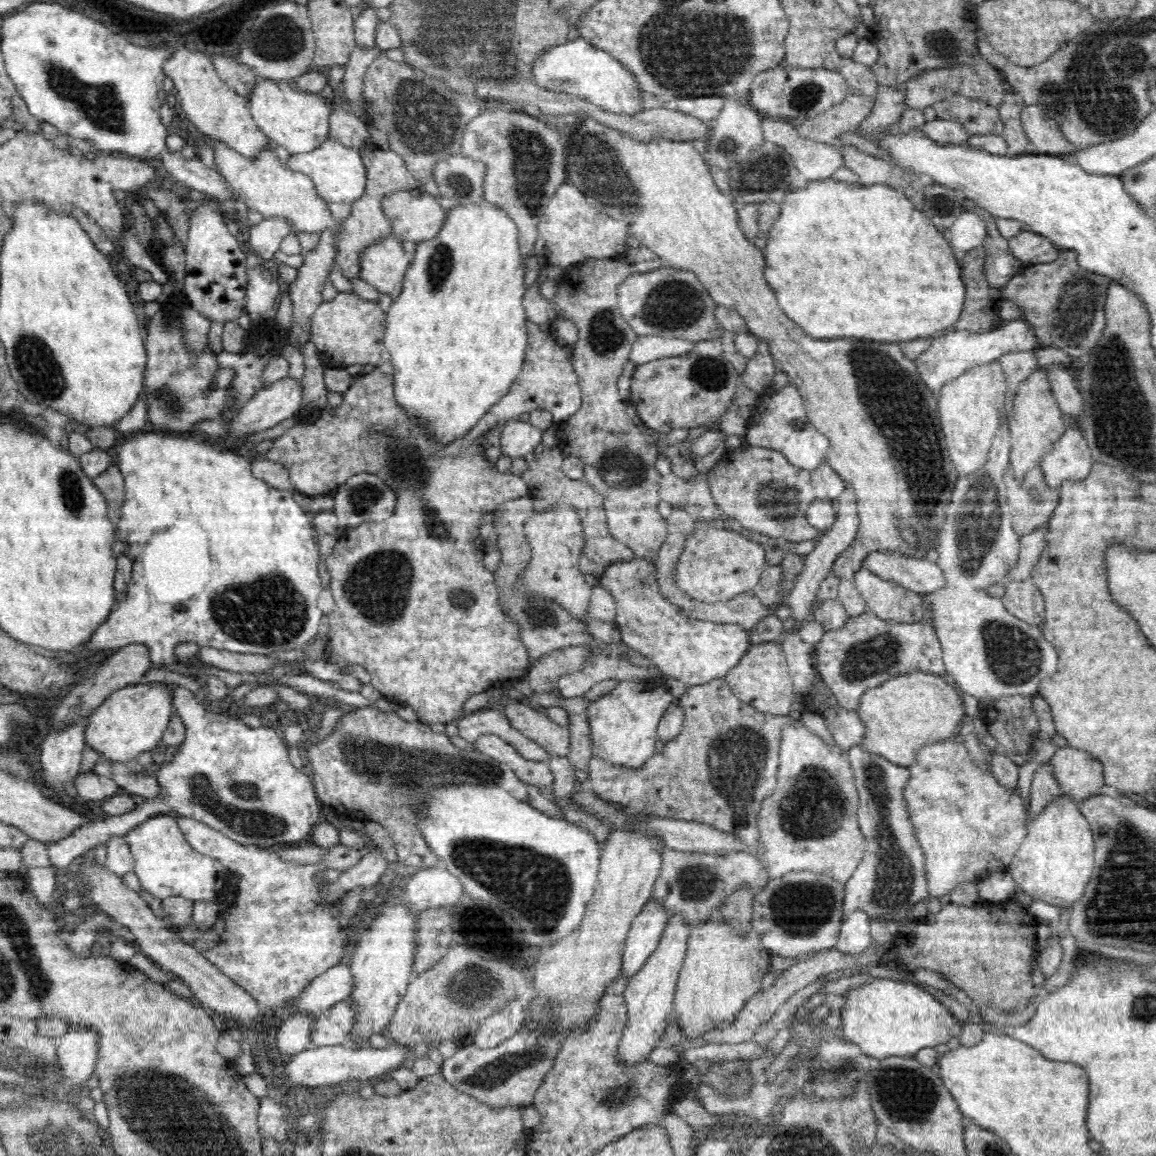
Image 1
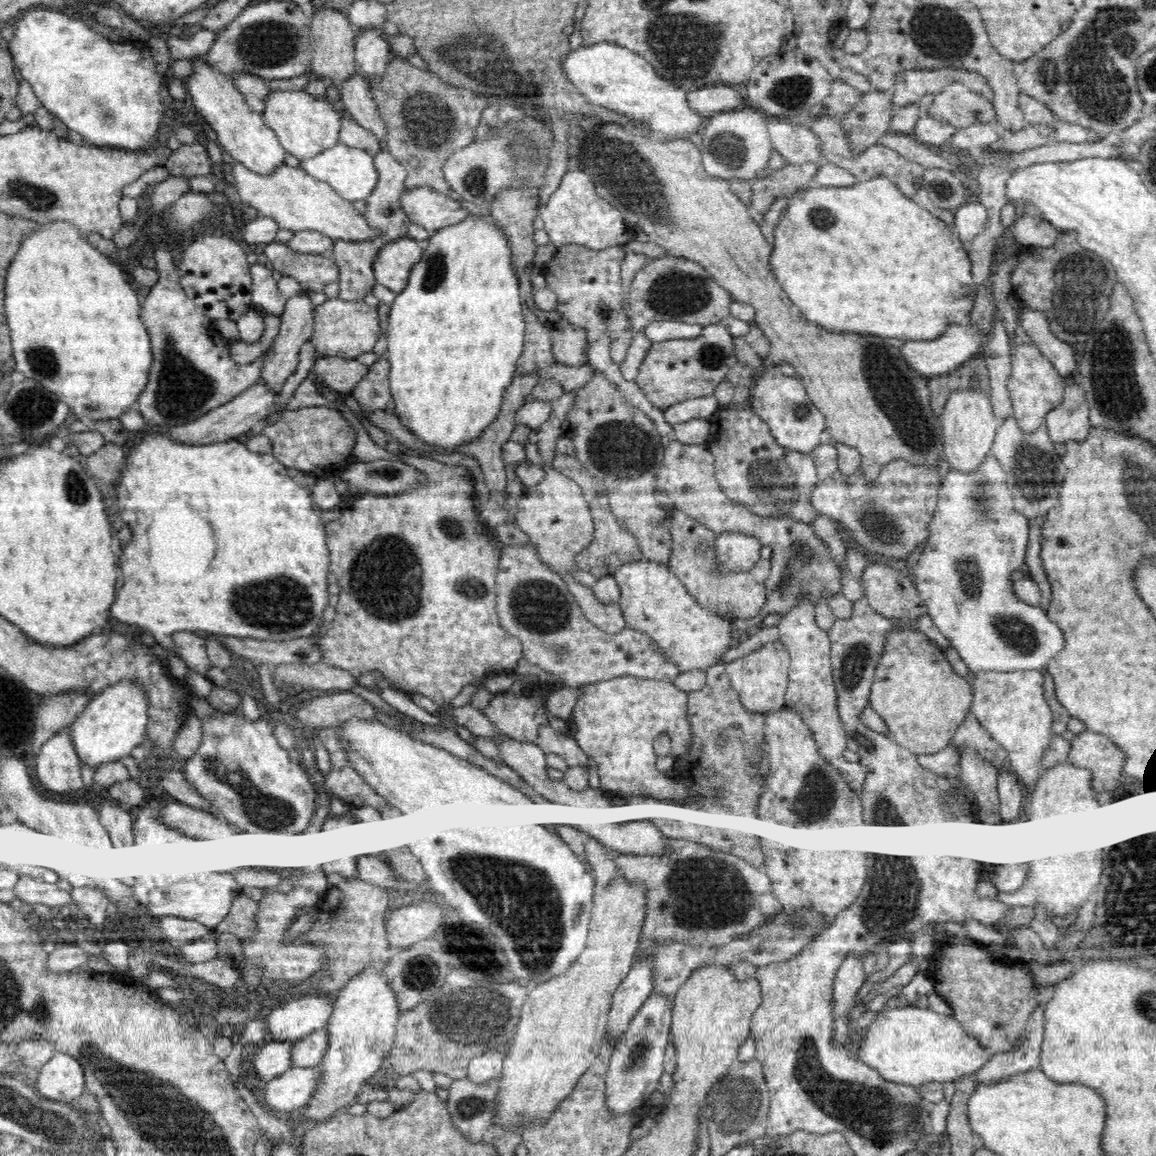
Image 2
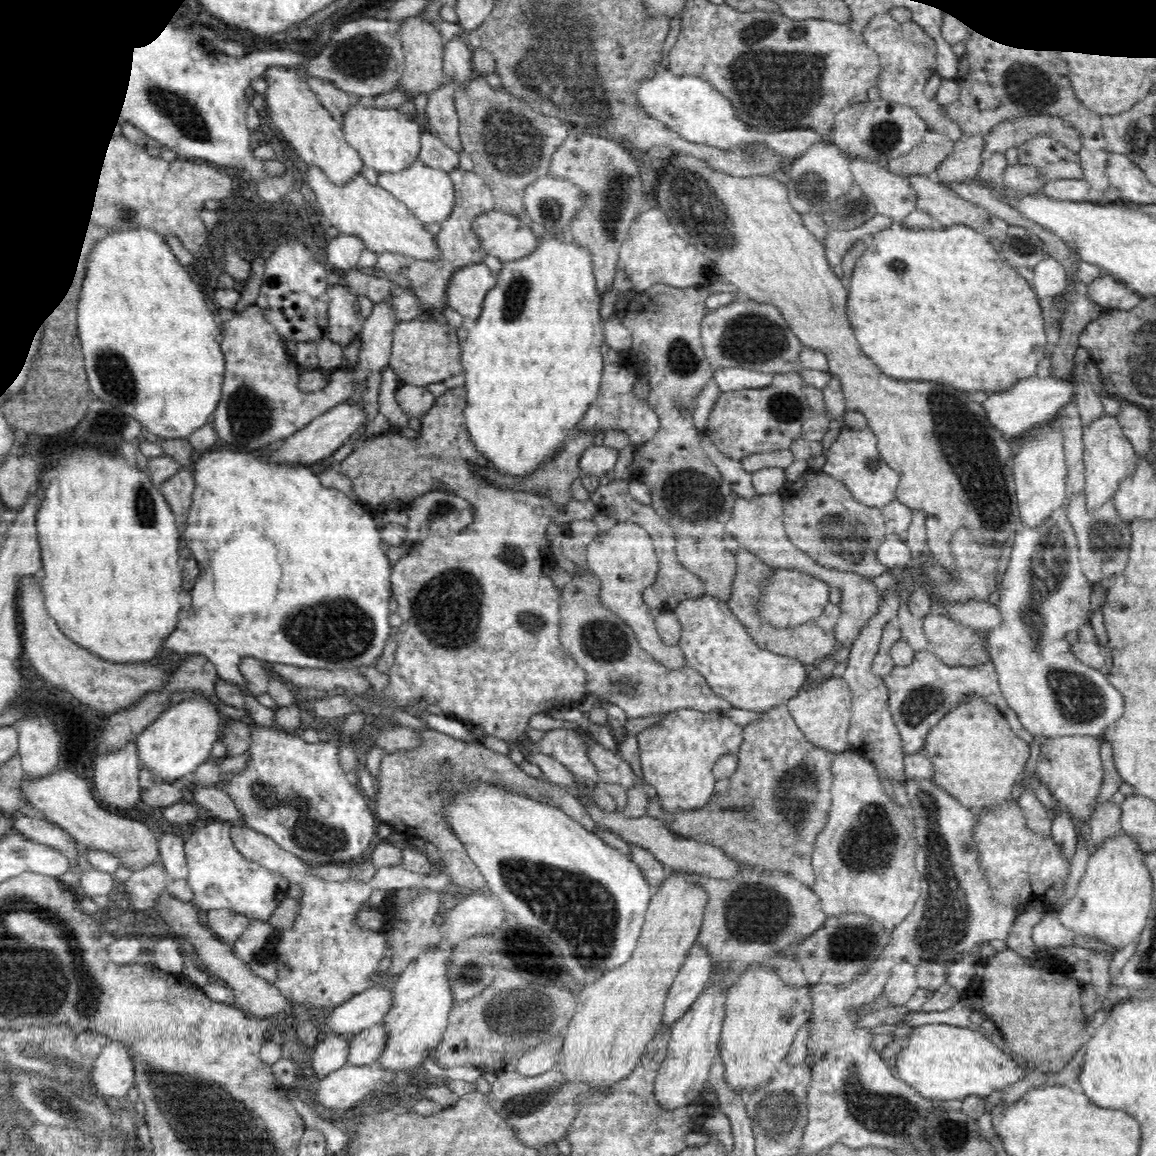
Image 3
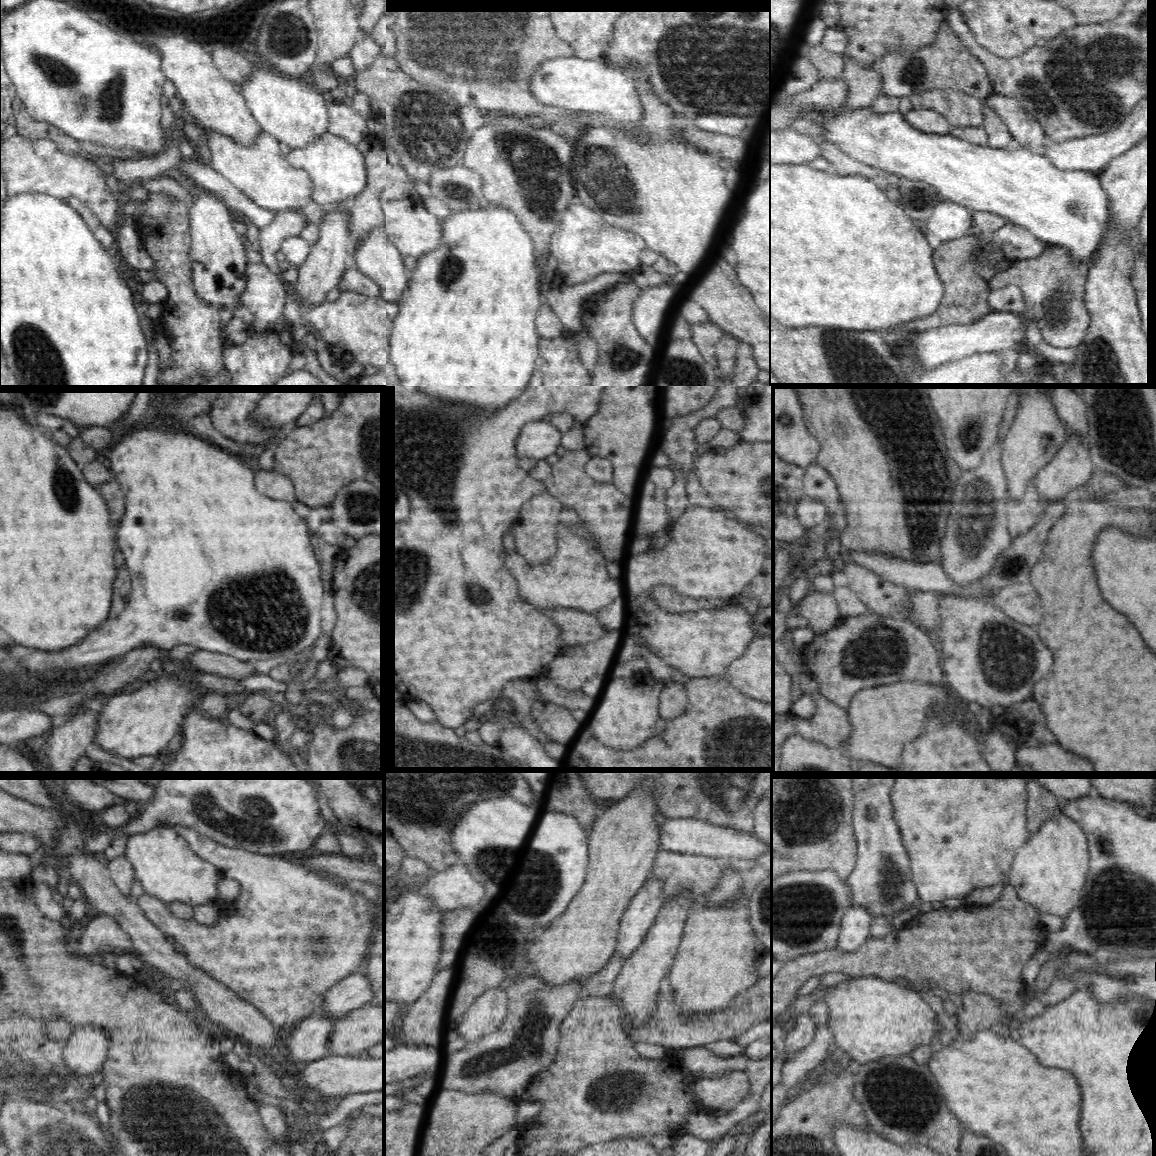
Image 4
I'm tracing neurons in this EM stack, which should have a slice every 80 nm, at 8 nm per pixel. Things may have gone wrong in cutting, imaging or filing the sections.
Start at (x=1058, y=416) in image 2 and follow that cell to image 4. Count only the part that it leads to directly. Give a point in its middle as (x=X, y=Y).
(x=1073, y=467)

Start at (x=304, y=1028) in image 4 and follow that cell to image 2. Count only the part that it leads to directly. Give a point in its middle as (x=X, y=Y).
(x=275, y=1058)

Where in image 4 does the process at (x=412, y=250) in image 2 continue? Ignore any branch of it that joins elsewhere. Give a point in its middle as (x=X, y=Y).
(x=384, y=258)

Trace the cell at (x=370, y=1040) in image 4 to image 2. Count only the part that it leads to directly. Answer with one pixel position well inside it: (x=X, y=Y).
(x=307, y=1052)

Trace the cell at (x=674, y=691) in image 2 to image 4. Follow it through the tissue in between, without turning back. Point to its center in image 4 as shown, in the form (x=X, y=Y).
(x=624, y=712)

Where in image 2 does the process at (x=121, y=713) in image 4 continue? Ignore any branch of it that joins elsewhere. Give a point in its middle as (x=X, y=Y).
(x=109, y=728)

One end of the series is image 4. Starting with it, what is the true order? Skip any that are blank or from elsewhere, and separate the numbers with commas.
4, 1, 3, 2

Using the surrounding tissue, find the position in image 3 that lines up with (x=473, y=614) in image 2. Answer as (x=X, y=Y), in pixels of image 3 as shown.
(x=537, y=648)

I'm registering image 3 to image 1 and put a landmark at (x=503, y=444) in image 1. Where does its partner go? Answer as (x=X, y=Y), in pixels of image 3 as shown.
(x=574, y=467)

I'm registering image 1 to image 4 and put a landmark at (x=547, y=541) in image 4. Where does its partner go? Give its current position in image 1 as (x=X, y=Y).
(x=523, y=541)

